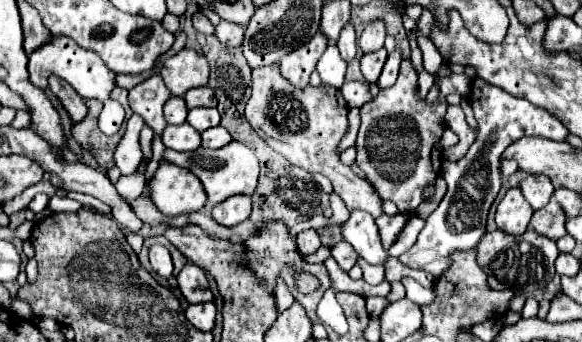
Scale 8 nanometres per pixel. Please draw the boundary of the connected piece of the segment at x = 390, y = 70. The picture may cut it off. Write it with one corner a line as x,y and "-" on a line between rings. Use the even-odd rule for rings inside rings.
395,47
395,51
389,53
389,59
387,59
387,63
385,63
385,67
383,67
383,73
381,73
381,77
379,77
381,89
385,89
385,87
389,87
389,85
395,83
397,73
399,73
399,63
401,63
401,59
403,59
401,47

